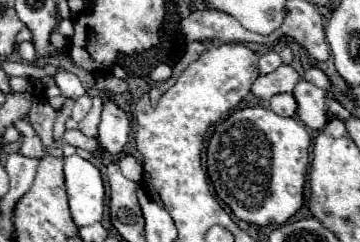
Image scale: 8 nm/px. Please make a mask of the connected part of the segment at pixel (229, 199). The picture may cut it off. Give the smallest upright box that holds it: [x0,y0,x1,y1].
[208,105,310,225]

